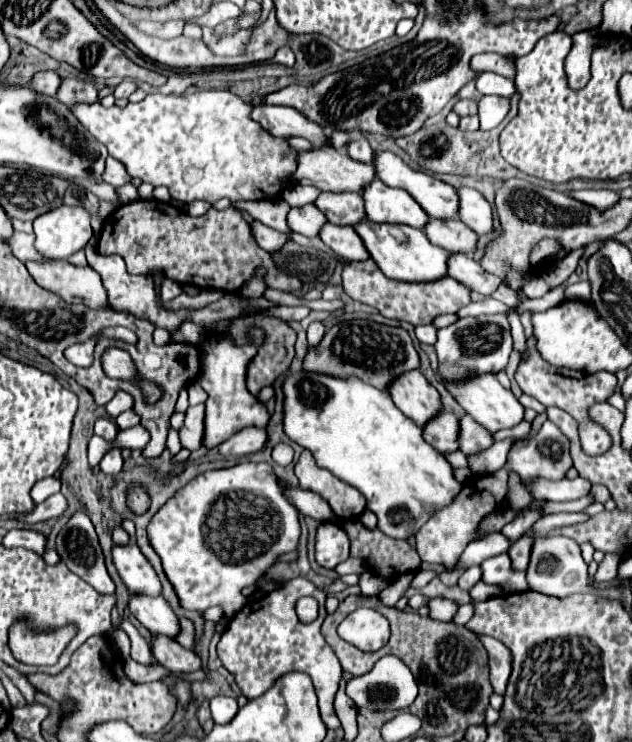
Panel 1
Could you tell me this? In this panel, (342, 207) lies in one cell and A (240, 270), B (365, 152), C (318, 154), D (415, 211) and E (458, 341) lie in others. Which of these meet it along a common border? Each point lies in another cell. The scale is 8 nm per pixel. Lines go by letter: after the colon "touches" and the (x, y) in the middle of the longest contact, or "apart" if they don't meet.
A: apart
B: apart
C: touches (341, 191)
D: touches (364, 205)
E: apart

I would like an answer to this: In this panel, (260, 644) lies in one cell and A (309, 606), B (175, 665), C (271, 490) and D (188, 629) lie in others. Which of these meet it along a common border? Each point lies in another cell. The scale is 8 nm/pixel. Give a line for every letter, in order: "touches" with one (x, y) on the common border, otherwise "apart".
A: touches (317, 612)
B: apart
C: touches (239, 609)
D: apart

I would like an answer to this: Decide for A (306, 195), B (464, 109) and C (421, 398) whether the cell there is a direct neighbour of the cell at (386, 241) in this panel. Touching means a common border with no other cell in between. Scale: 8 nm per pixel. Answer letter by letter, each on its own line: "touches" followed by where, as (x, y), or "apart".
A: apart
B: apart
C: apart

